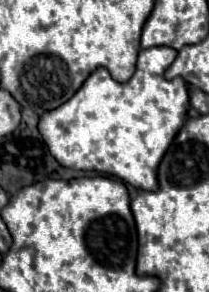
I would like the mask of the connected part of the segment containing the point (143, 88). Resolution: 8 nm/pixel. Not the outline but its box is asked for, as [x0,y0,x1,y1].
[39,46,189,190]

